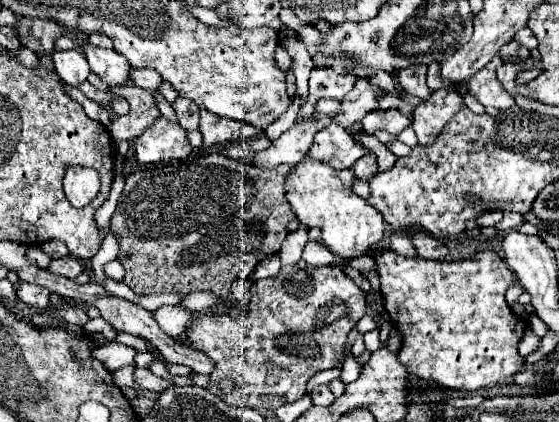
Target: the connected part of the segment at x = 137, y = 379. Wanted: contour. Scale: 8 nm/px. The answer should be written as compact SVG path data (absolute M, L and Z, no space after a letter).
M140 367L134 371L134 383L136 383L138 387L142 387L142 389L150 389L150 391L164 391L164 389L172 387L170 381L160 379L160 377L152 375L148 369L140 369Z

